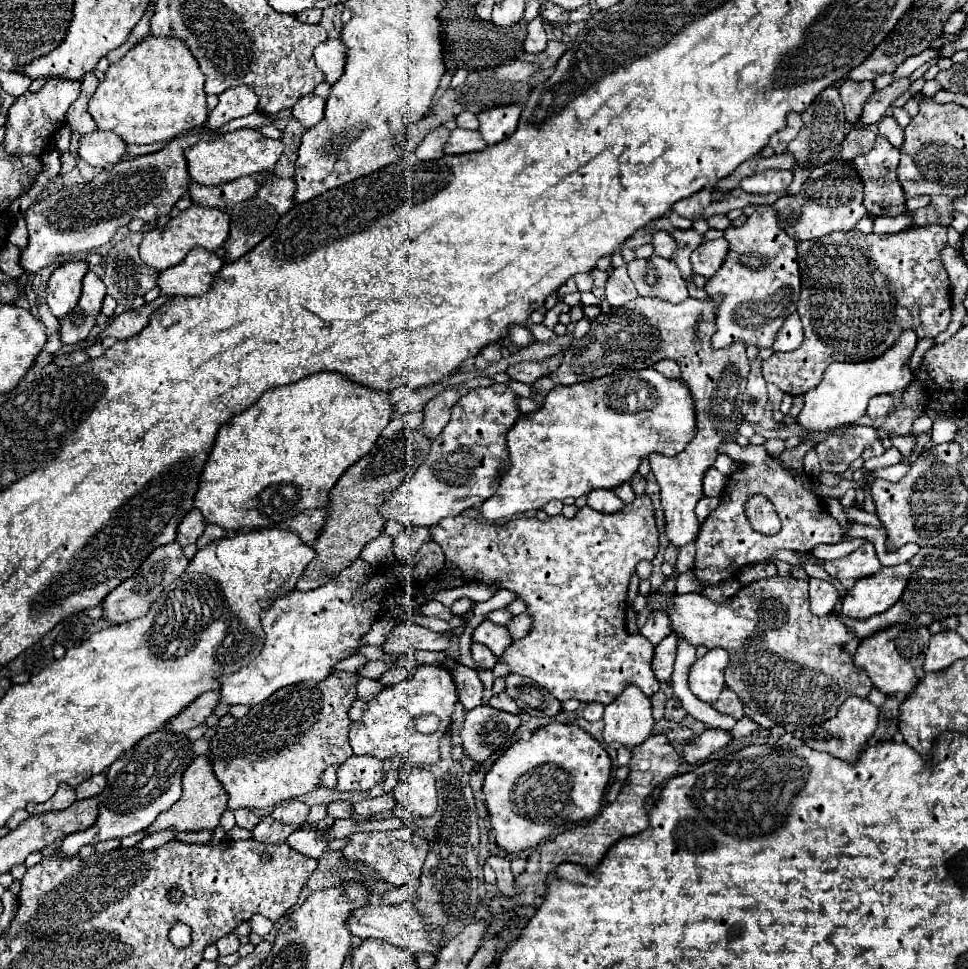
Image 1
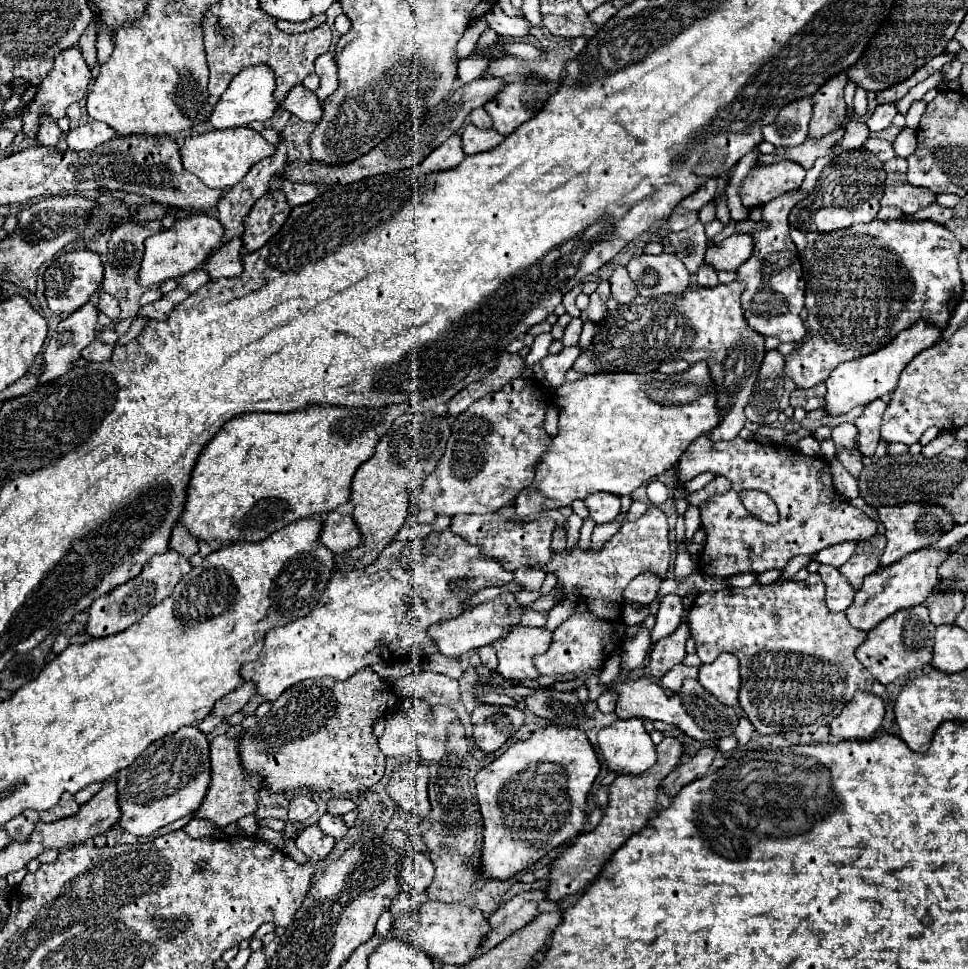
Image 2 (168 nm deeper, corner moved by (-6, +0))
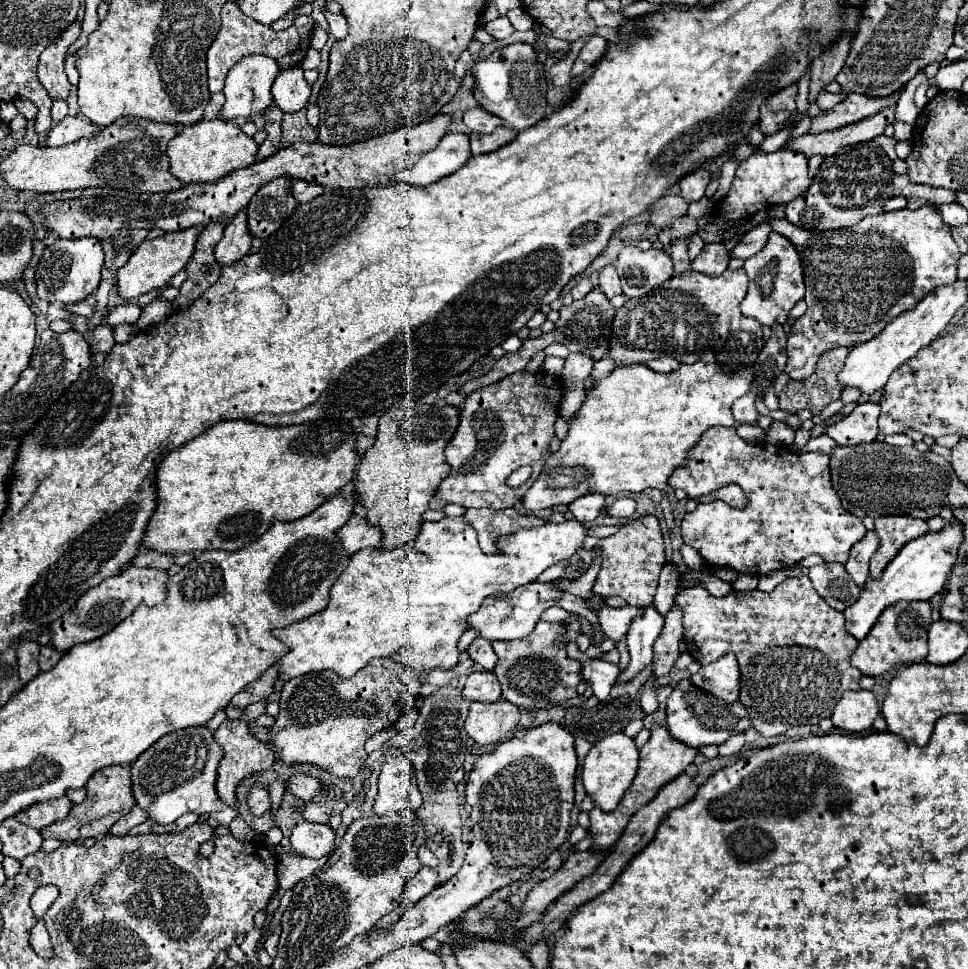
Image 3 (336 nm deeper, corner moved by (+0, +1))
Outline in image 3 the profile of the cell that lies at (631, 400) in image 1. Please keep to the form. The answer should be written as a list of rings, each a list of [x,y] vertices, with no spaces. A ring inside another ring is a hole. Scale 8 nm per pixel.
[[[706,353],[704,361],[692,365],[680,365],[672,373],[656,373],[646,365],[628,365],[612,371],[606,379],[600,379],[592,391],[586,393],[586,401],[570,423],[568,437],[562,441],[558,453],[552,453],[544,465],[544,471],[528,489],[522,505],[528,513],[540,513],[560,503],[572,503],[586,493],[602,495],[626,495],[640,493],[648,487],[656,487],[662,493],[668,489],[668,479],[674,469],[686,465],[688,451],[700,441],[708,427],[724,425],[732,427],[732,403],[742,397],[754,381],[754,371],[744,367],[740,371],[722,371],[714,353]]]

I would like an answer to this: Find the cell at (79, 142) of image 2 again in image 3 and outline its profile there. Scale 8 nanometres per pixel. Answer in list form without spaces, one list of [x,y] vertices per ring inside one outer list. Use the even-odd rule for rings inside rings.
[[[64,117],[60,123],[56,123],[48,131],[46,145],[48,147],[58,147],[58,145],[74,143],[82,137],[92,137],[98,131],[100,131],[100,127],[96,127],[92,121],[88,121],[84,117]]]

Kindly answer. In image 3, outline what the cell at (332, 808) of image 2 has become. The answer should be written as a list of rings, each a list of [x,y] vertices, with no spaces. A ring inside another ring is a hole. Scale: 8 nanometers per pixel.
[[[294,775],[290,777],[290,793],[298,799],[312,799],[320,789],[320,783],[310,775]]]

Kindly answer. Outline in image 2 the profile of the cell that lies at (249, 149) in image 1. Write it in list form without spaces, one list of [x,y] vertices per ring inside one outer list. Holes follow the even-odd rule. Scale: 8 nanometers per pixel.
[[[228,128],[228,130],[212,130],[196,136],[186,136],[182,146],[180,146],[180,156],[184,170],[196,174],[206,186],[210,188],[220,188],[220,190],[230,190],[234,184],[238,184],[248,170],[268,158],[274,156],[276,146],[268,144],[260,132],[252,128]]]

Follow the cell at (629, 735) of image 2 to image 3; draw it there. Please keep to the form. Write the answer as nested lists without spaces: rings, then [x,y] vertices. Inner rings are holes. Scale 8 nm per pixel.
[[[614,733],[604,737],[600,743],[596,743],[590,753],[584,759],[582,765],[582,783],[586,789],[586,795],[594,801],[594,807],[602,809],[604,813],[612,813],[620,799],[624,797],[626,789],[632,785],[636,777],[636,767],[638,767],[638,747],[632,737],[626,733]]]

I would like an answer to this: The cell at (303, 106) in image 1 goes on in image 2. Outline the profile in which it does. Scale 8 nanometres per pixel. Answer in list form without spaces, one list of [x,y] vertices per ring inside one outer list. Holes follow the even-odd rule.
[[[302,84],[294,86],[280,106],[304,122],[318,122],[322,118],[322,104],[318,96]]]

